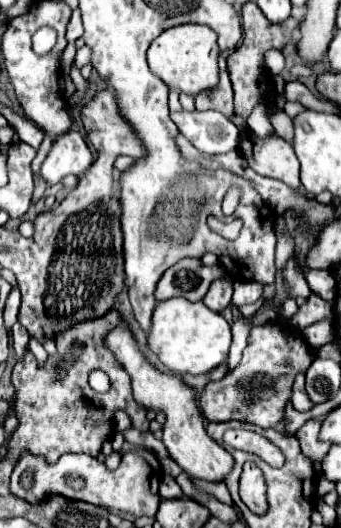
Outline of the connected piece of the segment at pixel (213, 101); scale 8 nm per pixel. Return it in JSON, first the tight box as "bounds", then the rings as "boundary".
{"bounds":[195,70,233,118],"boundary":[[[221,70],[219,84],[215,88],[203,90],[195,96],[195,106],[197,110],[217,110],[227,118],[233,116],[233,90],[229,74],[225,70]]]}

